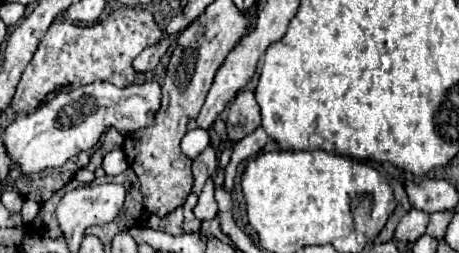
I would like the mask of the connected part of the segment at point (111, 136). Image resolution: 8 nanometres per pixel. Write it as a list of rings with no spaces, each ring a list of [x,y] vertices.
[[[109,128],[109,130],[105,132],[105,138],[103,138],[101,146],[93,152],[93,156],[91,156],[89,164],[87,164],[87,170],[93,172],[95,168],[99,168],[103,156],[105,156],[107,152],[111,152],[111,150],[117,150],[117,148],[123,148],[123,136],[121,136],[115,128]]]

